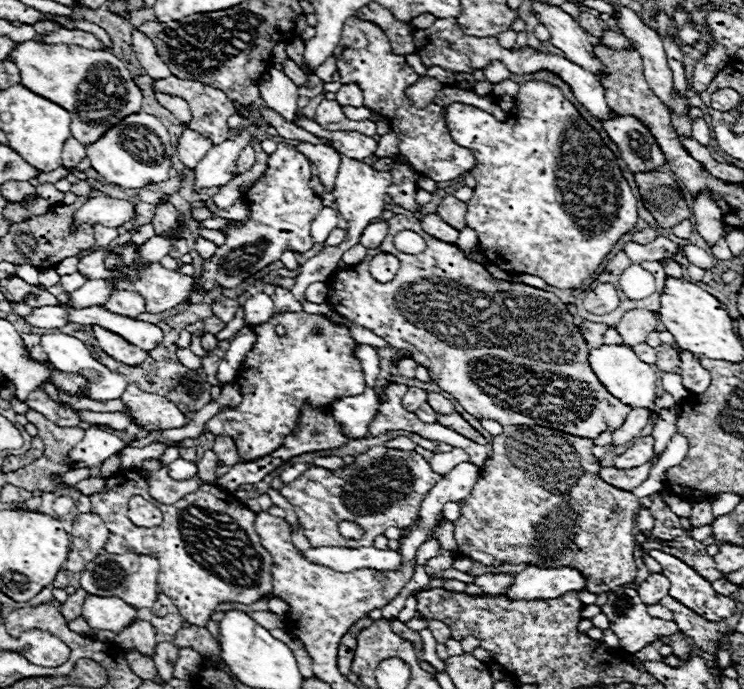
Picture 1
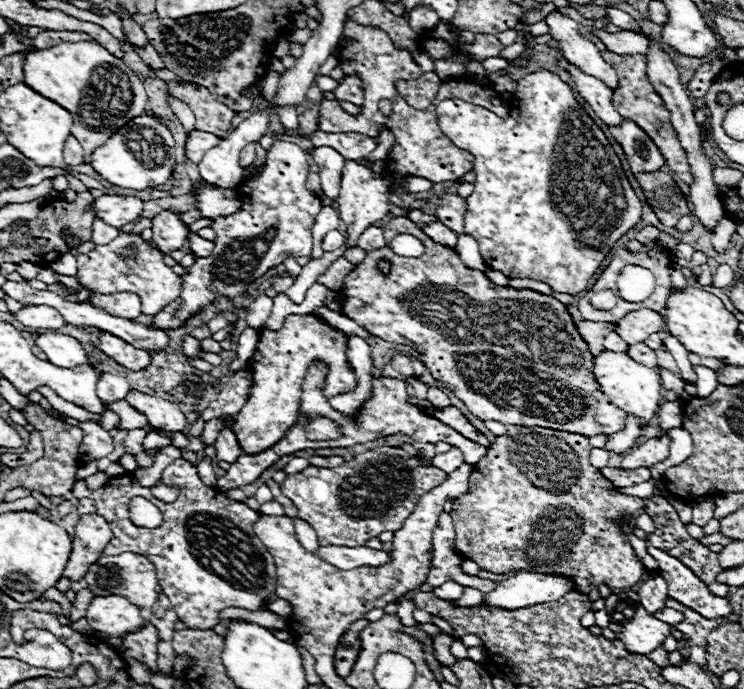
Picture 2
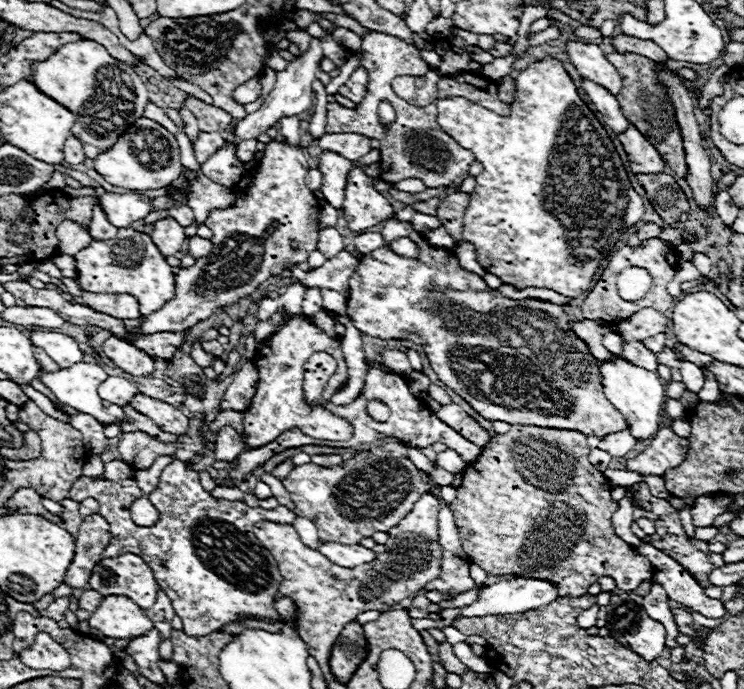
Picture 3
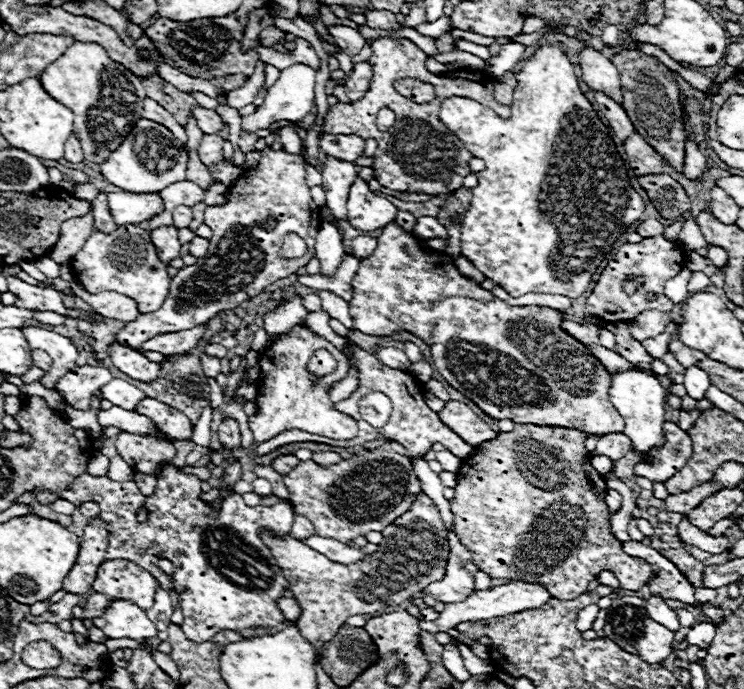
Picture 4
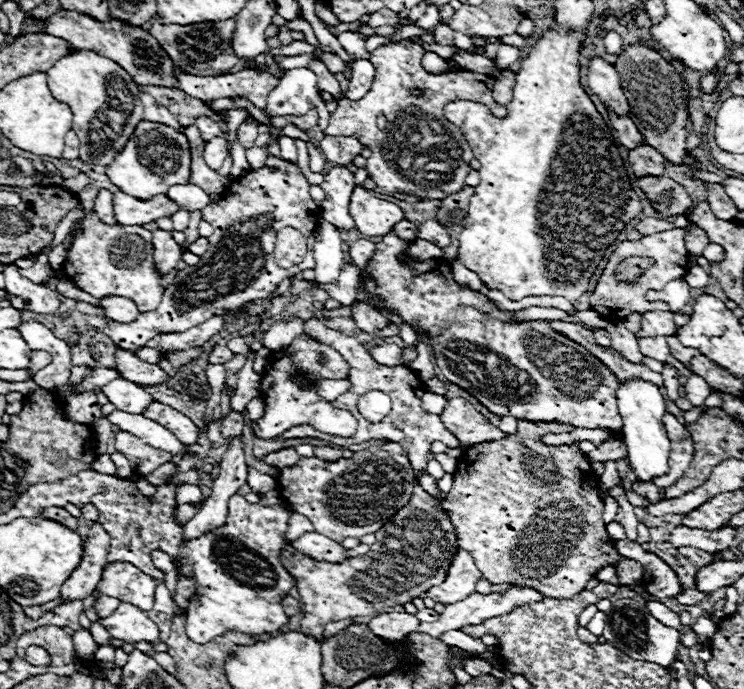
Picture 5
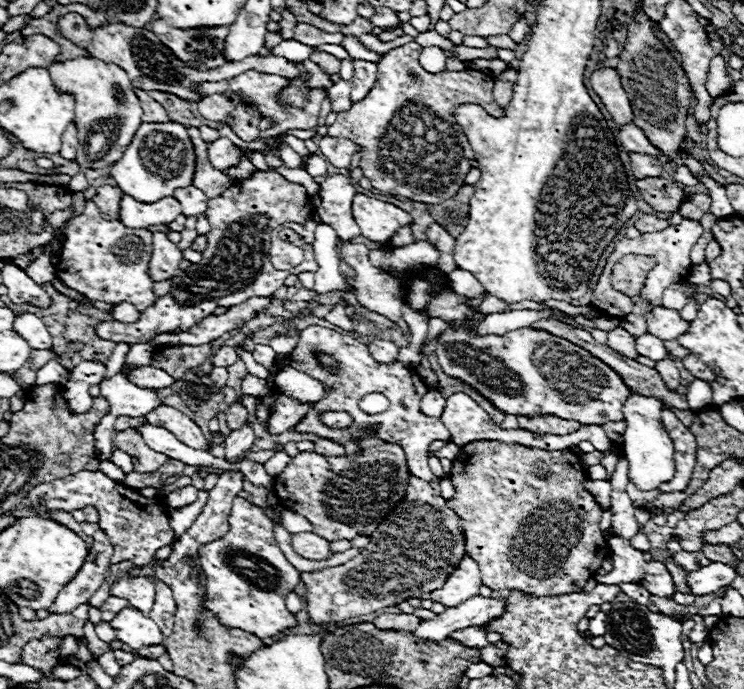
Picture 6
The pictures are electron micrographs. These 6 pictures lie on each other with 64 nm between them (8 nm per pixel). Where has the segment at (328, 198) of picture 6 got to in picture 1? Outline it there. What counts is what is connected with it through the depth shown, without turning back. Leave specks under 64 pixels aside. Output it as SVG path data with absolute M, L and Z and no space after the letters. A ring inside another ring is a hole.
M300 142L296 146L320 172L320 180L326 186L334 188L334 178L340 166L340 154L336 150L332 150L330 146L324 144L310 144L310 142Z

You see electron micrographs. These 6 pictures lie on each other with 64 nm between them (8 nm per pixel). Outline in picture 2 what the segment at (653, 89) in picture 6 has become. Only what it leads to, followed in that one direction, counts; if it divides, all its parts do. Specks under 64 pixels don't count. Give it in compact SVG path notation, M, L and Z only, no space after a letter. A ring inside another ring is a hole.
M604 50L602 52L602 58L616 70L620 82L612 94L612 102L616 106L616 112L622 116L622 118L630 118L634 120L654 142L656 146L660 148L660 152L664 154L664 160L666 160L666 166L682 180L686 182L688 186L694 182L694 176L692 176L692 168L688 164L688 156L686 156L686 150L682 148L680 140L678 140L678 134L674 132L672 124L670 124L670 112L668 108L664 106L662 98L654 92L654 88L650 86L648 82L648 76L646 76L646 58L642 54L614 54L610 50Z

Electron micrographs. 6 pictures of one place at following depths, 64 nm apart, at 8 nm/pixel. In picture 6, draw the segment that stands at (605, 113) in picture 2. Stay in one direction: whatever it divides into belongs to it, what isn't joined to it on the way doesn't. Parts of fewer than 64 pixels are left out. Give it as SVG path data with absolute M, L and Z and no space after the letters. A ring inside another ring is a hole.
M630 122L628 126L620 126L618 128L618 140L622 144L622 148L626 152L644 152L644 154L660 154L660 150L656 146L652 146L646 138L646 134L634 124Z

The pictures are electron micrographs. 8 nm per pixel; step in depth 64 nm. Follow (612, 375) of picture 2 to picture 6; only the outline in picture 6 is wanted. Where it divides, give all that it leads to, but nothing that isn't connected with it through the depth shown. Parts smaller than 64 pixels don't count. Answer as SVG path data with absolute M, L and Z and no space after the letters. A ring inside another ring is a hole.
M632 392L632 396L628 396L628 400L624 402L622 410L626 422L626 430L622 434L622 450L624 458L630 462L628 478L640 490L654 490L658 488L658 484L674 476L674 444L660 420L664 404L658 402L658 398L654 396L642 396L638 392Z

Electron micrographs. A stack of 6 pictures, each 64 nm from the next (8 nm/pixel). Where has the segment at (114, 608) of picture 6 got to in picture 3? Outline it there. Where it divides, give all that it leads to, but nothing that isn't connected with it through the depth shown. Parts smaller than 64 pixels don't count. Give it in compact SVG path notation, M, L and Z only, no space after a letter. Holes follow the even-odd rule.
M84 590L84 594L78 598L78 610L76 610L76 618L78 620L88 620L88 616L92 614L92 610L100 604L100 594L94 590Z

